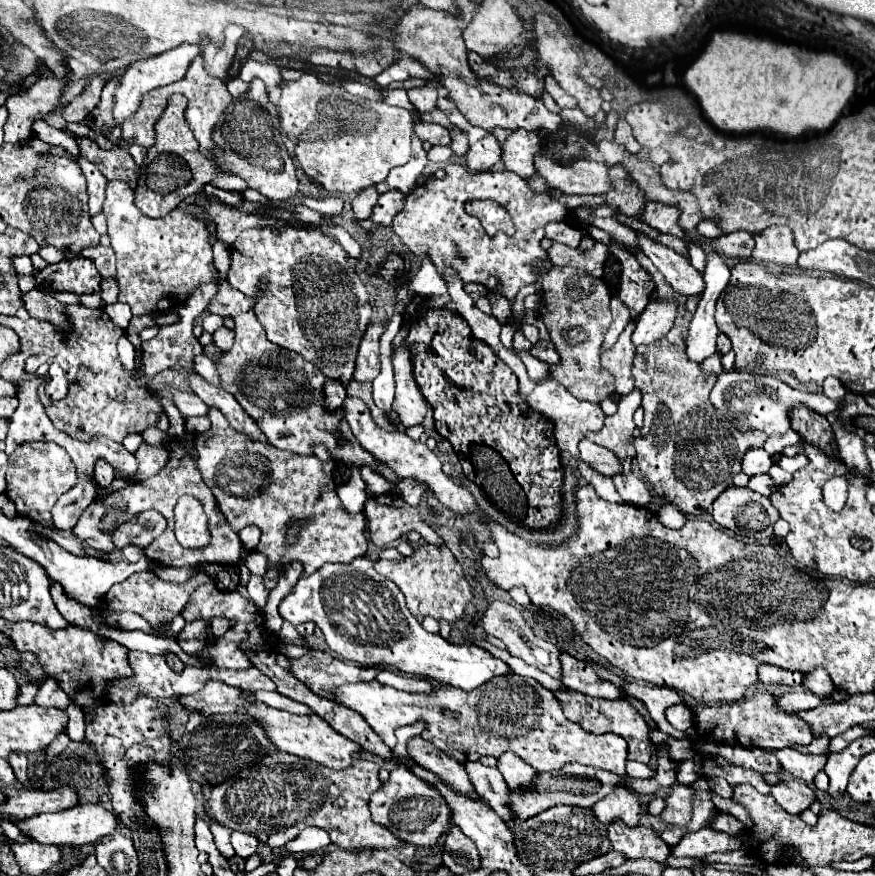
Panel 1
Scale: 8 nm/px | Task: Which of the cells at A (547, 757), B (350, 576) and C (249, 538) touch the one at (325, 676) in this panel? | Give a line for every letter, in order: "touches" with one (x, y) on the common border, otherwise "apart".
A: touches (350, 683)
B: touches (362, 664)
C: apart

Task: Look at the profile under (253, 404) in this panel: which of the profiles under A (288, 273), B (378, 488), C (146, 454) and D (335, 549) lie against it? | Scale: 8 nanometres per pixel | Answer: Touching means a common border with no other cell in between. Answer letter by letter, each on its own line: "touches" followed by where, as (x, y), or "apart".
A: touches (266, 333)
B: touches (379, 474)
C: apart
D: touches (290, 450)

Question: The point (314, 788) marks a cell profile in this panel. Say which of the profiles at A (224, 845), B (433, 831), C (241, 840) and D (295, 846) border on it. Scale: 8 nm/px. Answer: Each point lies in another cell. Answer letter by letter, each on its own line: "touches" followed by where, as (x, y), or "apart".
A: touches (220, 824)
B: touches (382, 823)
C: touches (247, 833)
D: touches (309, 826)

